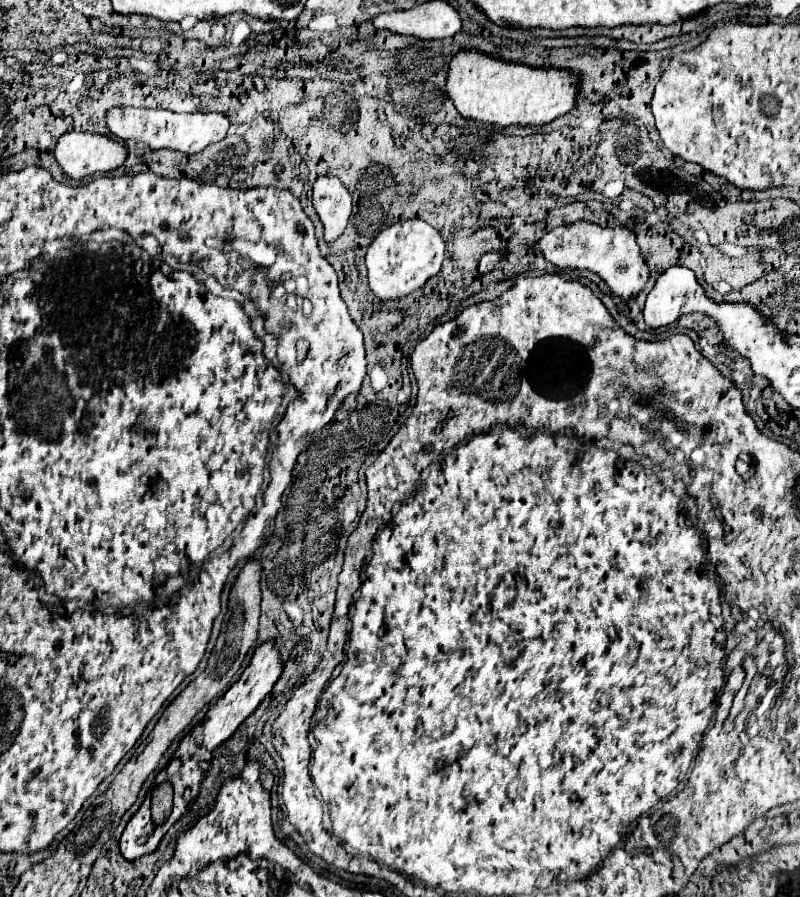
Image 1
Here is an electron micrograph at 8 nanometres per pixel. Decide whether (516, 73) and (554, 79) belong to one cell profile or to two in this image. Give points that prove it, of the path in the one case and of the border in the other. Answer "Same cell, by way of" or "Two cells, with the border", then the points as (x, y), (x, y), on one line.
Same cell, by way of (536, 85)

